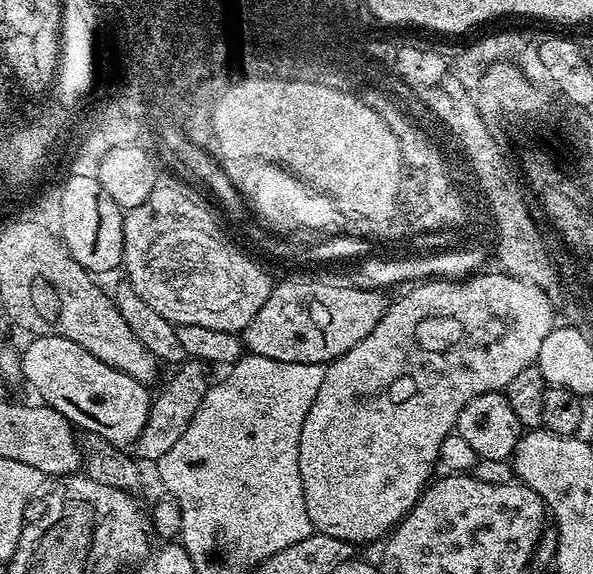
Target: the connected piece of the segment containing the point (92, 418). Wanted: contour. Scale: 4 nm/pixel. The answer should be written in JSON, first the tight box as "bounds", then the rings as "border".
{"bounds":[19,336,150,446],"border":[[[37,336],[28,341],[19,353],[20,370],[43,403],[58,410],[77,429],[98,434],[117,446],[135,445],[149,411],[150,394],[145,385],[100,362],[69,338]]]}

